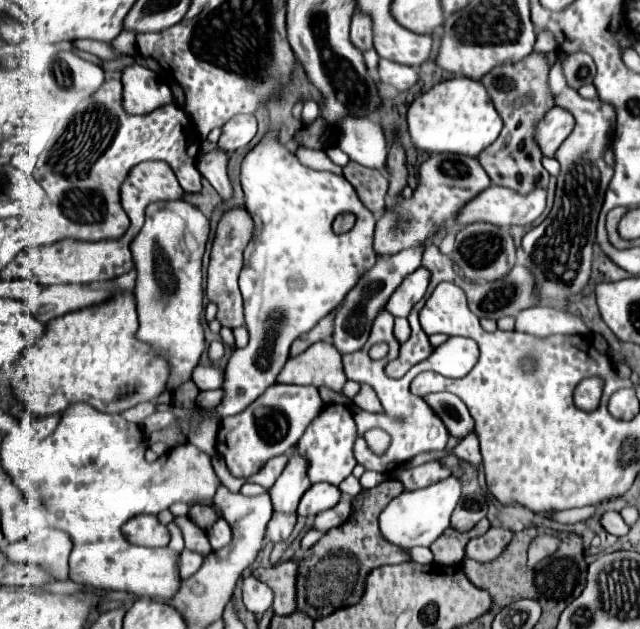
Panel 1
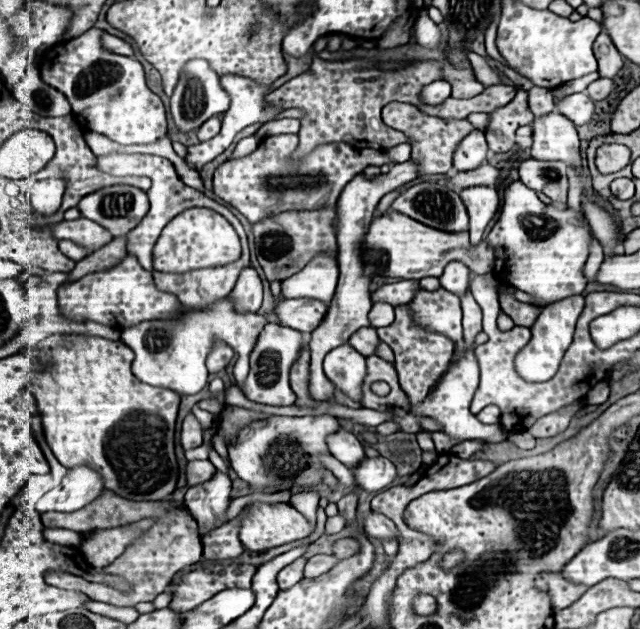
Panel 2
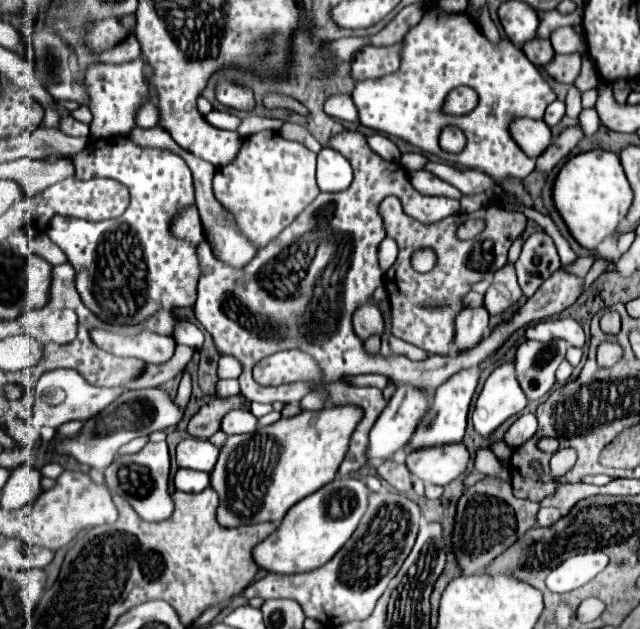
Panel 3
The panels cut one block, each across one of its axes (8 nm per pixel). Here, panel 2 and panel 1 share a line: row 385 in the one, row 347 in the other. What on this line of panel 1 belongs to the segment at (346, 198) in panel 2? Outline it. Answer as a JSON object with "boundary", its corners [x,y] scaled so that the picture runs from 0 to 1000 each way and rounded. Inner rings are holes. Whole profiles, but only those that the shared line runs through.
{"boundary":[[[494,544],[463,569],[453,569],[434,598],[441,610],[469,614],[509,614],[528,626],[542,601],[534,591],[534,566],[516,544]]]}

